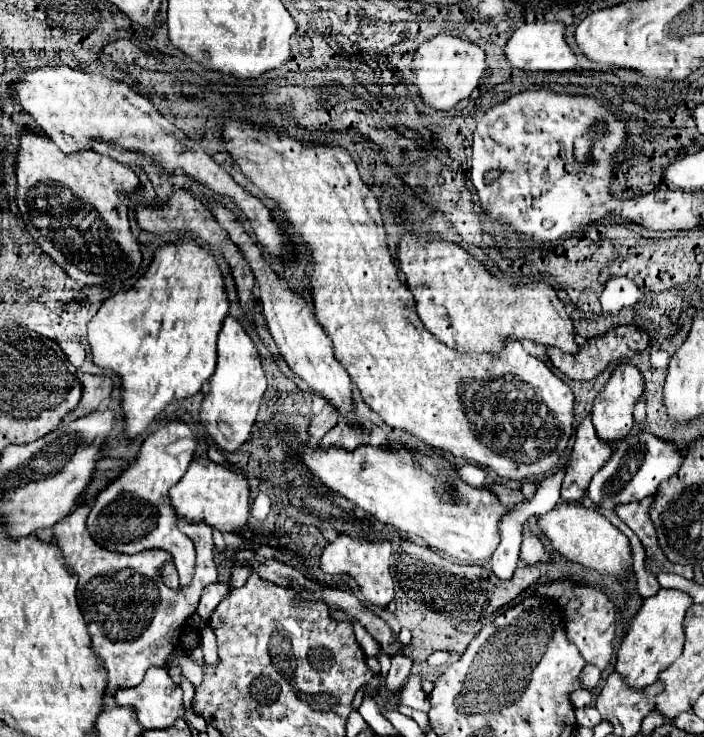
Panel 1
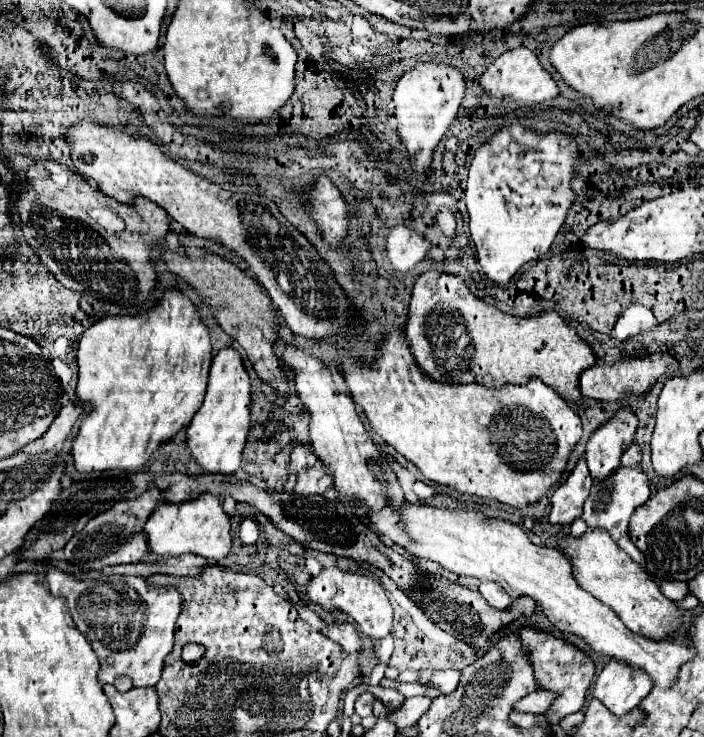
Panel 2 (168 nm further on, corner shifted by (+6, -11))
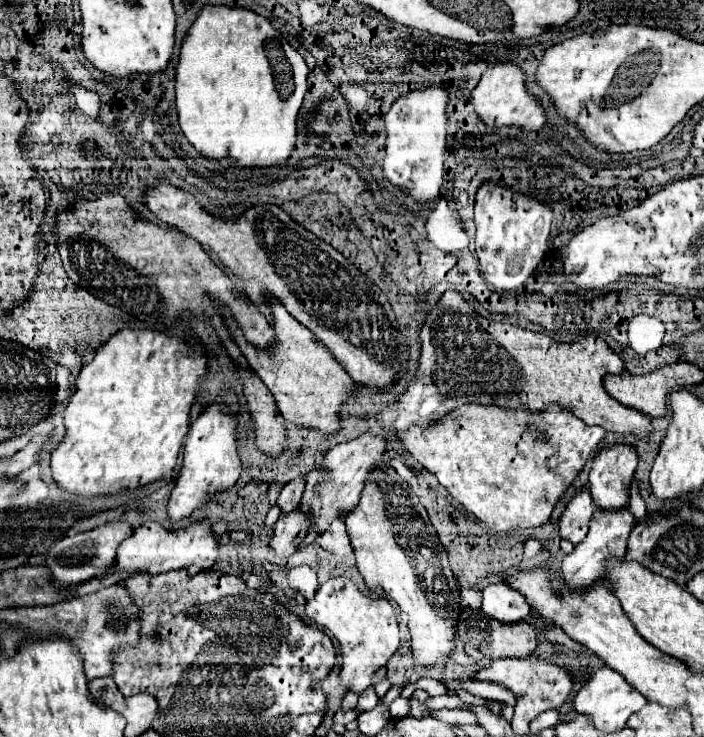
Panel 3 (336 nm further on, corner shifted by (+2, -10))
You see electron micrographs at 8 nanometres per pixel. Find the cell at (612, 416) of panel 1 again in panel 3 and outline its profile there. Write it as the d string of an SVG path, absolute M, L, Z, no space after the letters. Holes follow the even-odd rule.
M614 445L600 451L590 471L590 495L600 511L620 511L630 503L630 485L638 455L630 445Z

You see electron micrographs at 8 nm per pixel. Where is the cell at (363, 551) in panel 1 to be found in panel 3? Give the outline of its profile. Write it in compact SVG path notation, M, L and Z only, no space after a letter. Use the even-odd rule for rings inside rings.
M346 577L330 579L320 585L314 599L306 603L304 615L338 639L342 653L340 685L358 695L372 685L372 675L400 649L400 629L390 601L386 597L360 593L358 587Z

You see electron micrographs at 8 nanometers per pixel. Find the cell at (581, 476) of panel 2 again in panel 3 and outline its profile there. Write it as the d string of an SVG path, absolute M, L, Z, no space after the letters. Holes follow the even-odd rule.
M584 489L578 495L574 495L564 515L560 517L562 539L568 539L572 545L578 545L588 533L588 523L592 519L592 513L594 513L594 503L592 503L590 491Z

